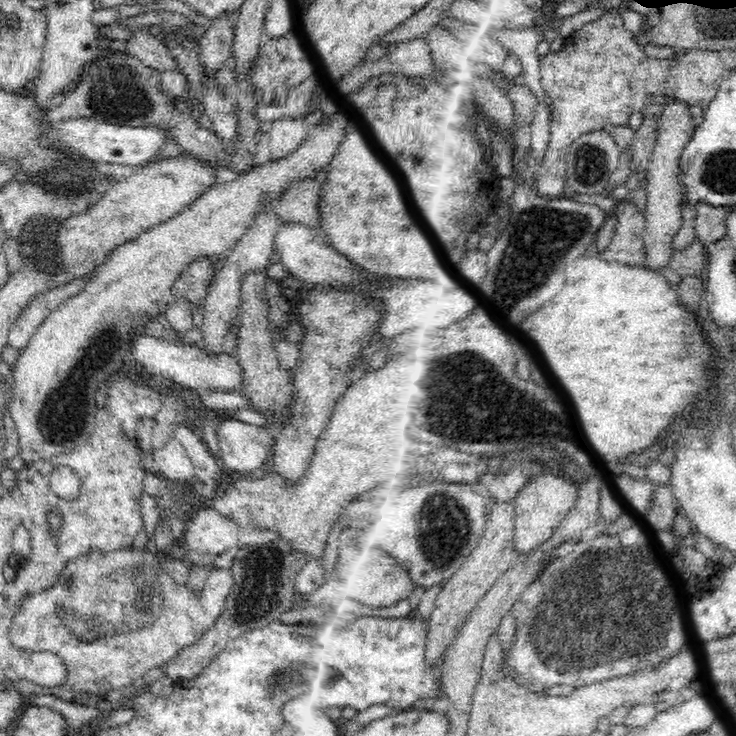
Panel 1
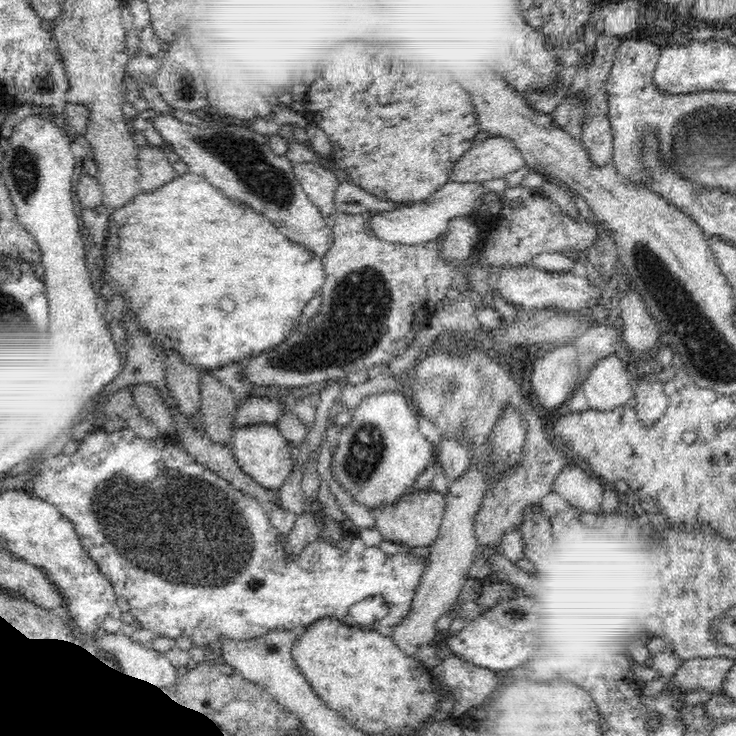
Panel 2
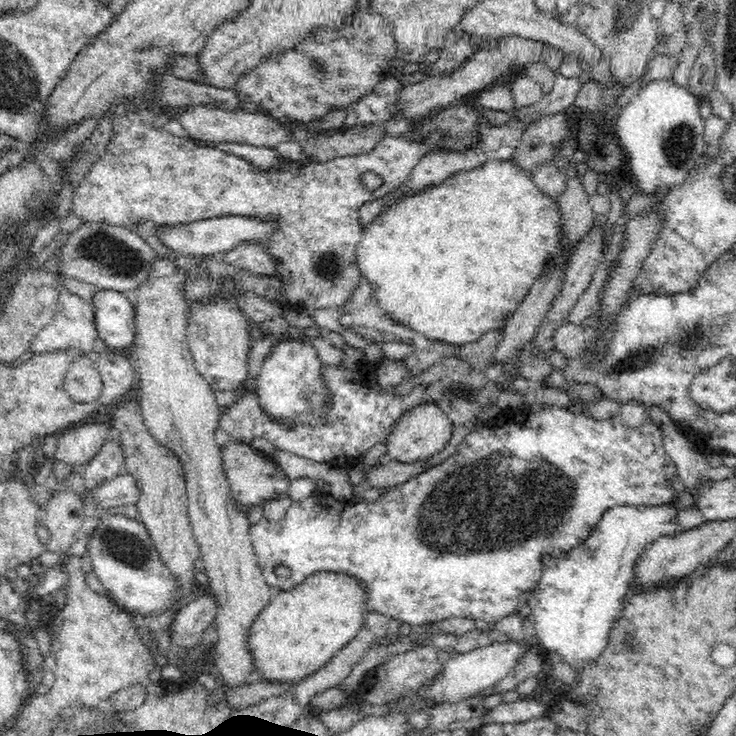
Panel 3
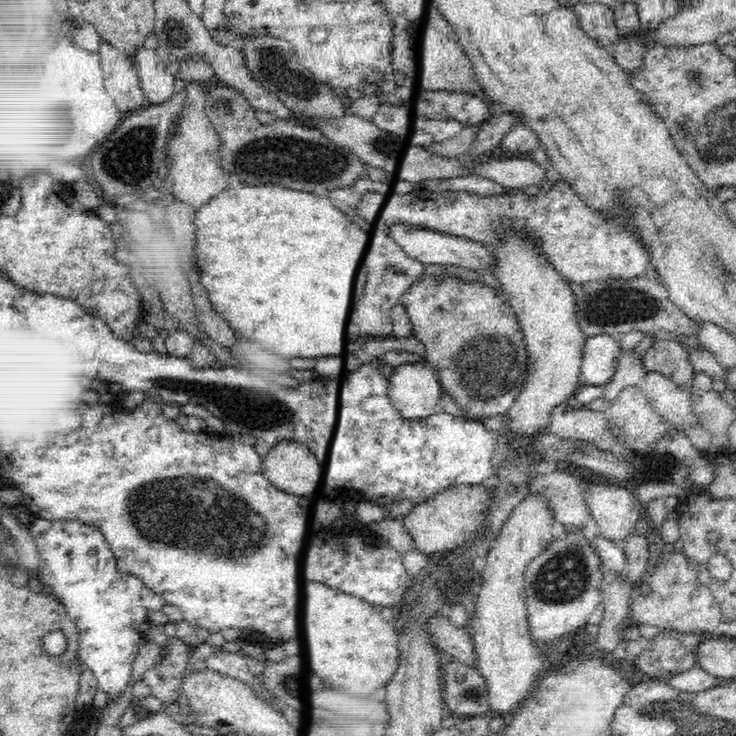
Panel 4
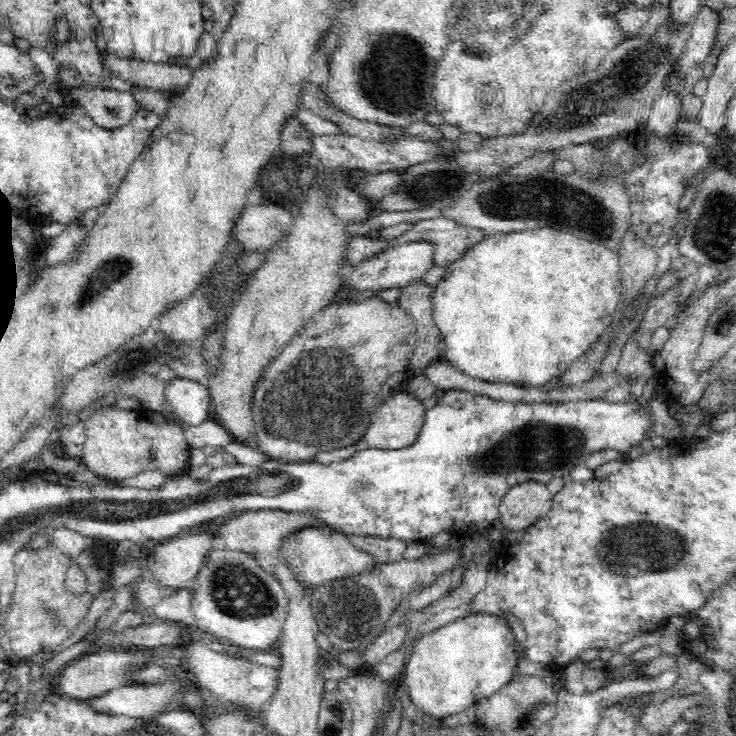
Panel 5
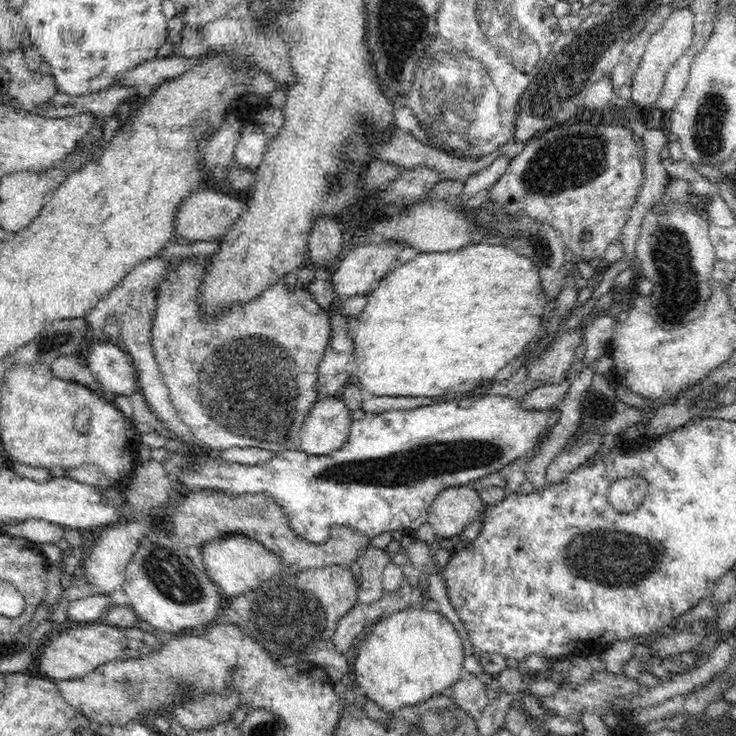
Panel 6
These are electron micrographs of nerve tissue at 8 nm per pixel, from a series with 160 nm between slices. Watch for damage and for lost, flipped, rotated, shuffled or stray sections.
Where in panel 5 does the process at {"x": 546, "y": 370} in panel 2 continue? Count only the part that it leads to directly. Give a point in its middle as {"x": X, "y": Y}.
{"x": 190, "y": 401}

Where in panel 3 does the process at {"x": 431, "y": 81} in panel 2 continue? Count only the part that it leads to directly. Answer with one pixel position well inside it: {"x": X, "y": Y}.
{"x": 287, "y": 84}

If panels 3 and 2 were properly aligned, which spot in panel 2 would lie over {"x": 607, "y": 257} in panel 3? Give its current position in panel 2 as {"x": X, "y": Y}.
{"x": 86, "y": 256}

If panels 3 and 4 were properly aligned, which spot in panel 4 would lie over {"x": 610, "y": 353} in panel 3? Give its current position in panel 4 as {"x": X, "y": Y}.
{"x": 108, "y": 357}

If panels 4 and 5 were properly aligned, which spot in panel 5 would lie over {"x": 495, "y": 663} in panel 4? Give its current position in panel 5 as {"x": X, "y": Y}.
{"x": 317, "y": 689}

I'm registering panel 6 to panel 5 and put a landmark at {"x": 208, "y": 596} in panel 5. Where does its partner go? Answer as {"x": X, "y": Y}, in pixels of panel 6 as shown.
{"x": 148, "y": 589}

